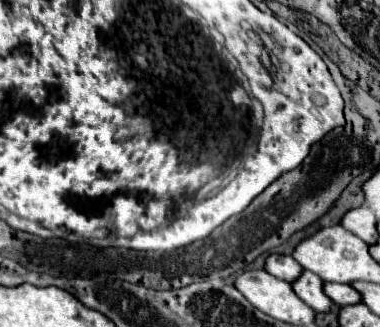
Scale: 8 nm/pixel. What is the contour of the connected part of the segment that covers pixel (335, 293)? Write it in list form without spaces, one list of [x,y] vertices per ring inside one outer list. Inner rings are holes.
[[[325,283],[323,291],[327,293],[327,297],[331,297],[331,301],[335,305],[353,305],[359,303],[359,293],[355,293],[355,289],[351,289],[349,285],[339,285],[339,283]]]

